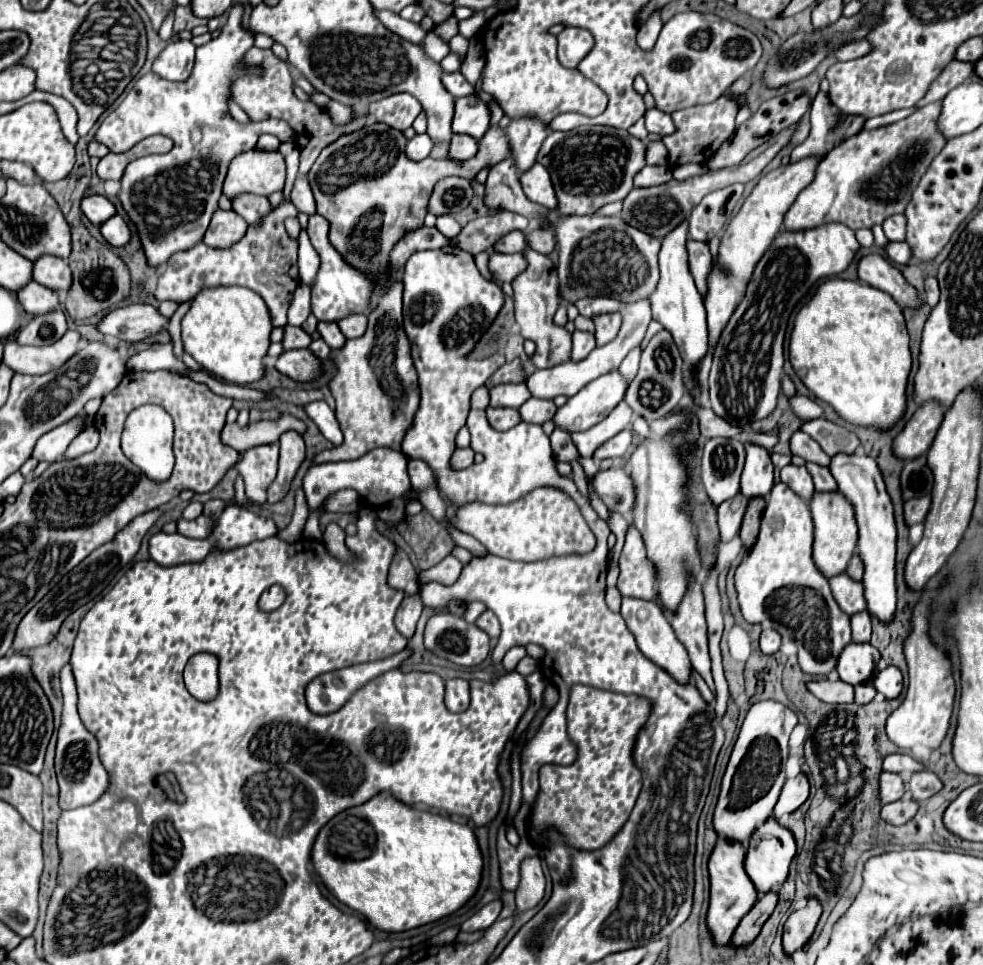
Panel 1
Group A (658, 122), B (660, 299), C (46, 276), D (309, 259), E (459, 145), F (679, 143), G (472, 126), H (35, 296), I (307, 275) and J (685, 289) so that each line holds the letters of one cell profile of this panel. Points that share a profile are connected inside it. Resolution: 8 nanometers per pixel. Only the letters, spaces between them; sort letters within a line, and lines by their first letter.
A
B J
C
D I
E
F
G
H

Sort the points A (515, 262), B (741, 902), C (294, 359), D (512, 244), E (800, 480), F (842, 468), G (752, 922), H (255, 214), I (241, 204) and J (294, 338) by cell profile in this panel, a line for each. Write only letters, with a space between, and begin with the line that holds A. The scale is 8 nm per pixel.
A
B
C
D
E
F
G
H I
J

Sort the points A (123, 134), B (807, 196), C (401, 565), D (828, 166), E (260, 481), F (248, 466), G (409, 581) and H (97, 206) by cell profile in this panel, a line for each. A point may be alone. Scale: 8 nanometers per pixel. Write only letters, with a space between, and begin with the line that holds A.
A
B D
C G
E F
H

